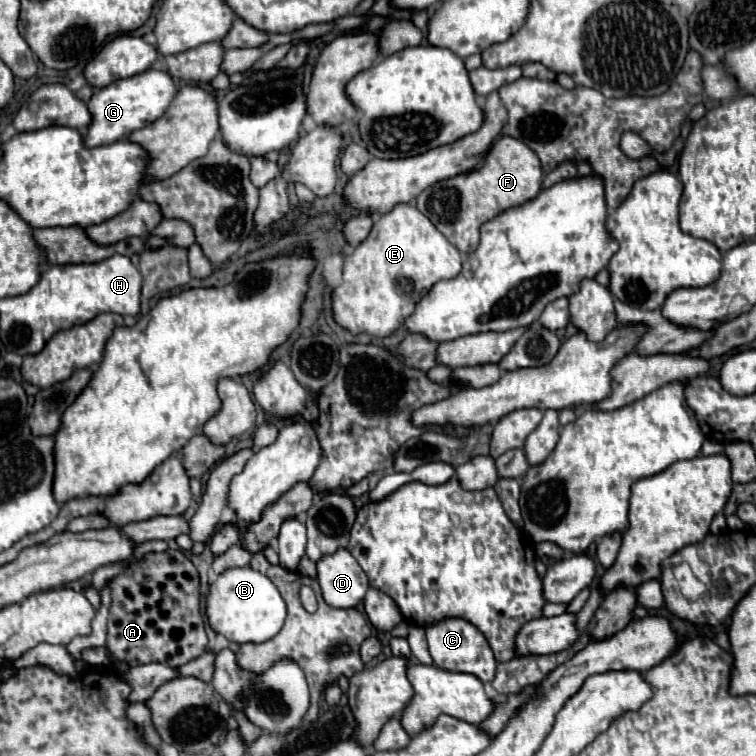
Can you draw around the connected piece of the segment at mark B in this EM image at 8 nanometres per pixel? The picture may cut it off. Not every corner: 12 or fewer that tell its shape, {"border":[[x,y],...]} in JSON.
{"border":[[250,566],[222,572],[206,614],[230,642],[260,644],[286,620],[286,602]]}

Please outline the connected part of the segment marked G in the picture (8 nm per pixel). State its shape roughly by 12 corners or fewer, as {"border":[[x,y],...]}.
{"border":[[162,70],[96,90],[88,148],[158,120],[176,94]]}

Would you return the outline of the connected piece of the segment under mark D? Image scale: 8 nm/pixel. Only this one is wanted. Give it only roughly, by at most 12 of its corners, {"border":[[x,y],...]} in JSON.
{"border":[[346,548],[318,560],[332,608],[354,608],[368,576]]}

